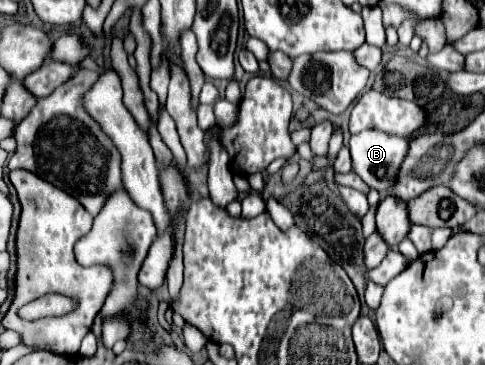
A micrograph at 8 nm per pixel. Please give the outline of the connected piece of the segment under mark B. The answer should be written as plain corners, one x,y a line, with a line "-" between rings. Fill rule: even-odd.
379,130
353,134
349,140
353,172
371,188
387,192
395,182
395,174
405,158
407,146
407,138
389,136

